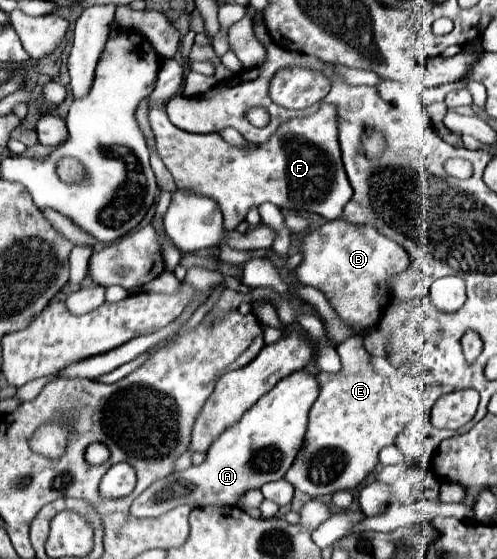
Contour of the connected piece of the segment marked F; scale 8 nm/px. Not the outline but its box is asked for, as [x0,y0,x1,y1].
[147,59,353,231]

